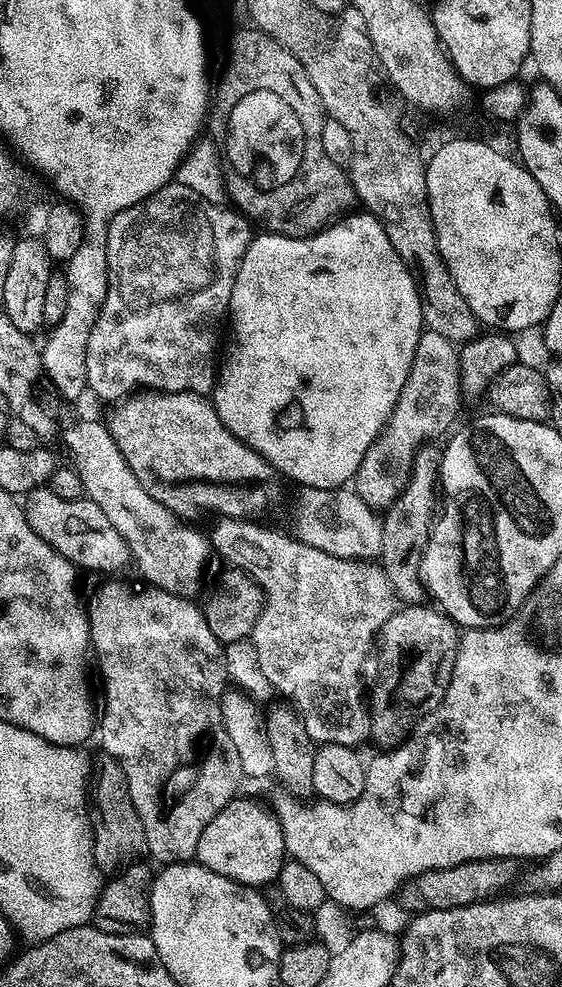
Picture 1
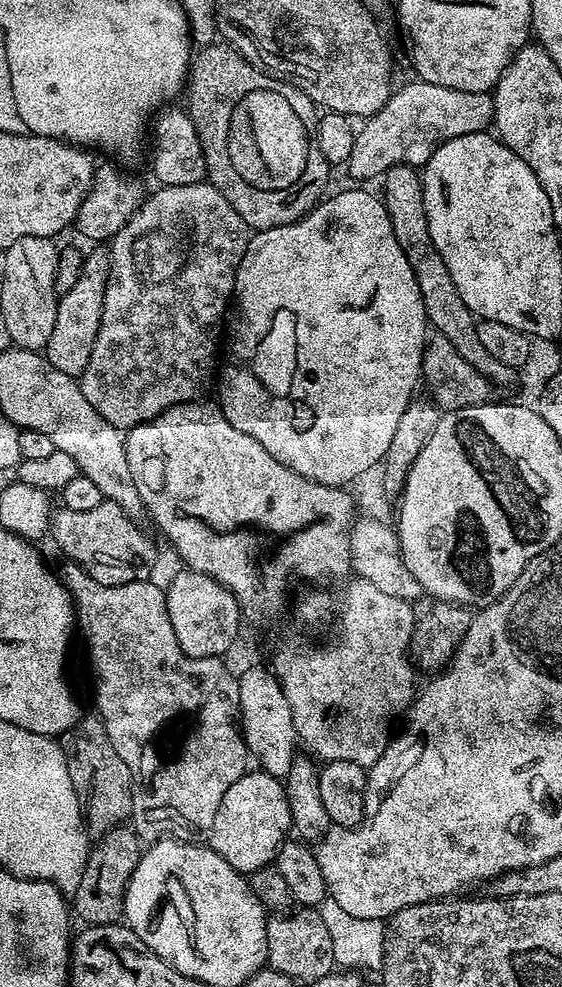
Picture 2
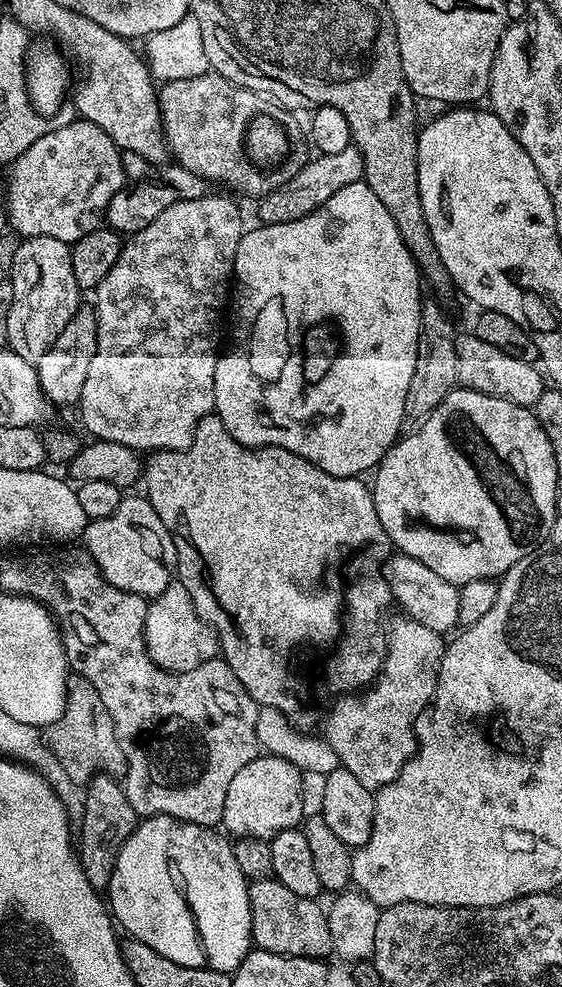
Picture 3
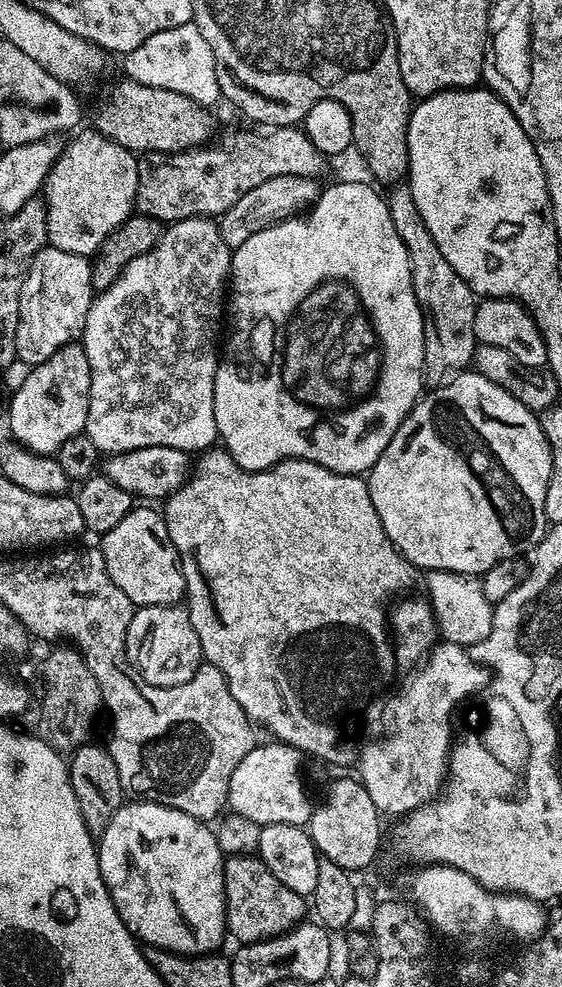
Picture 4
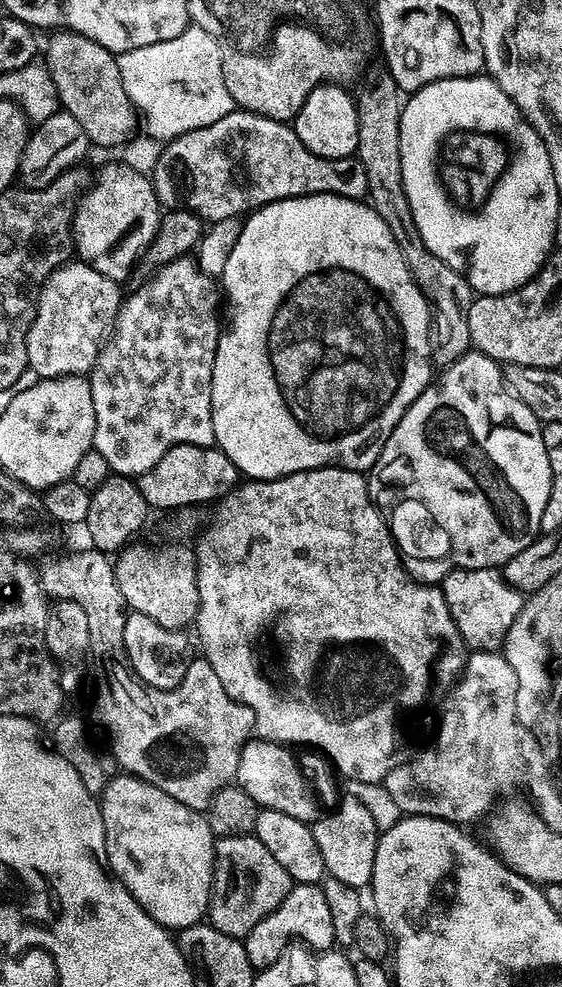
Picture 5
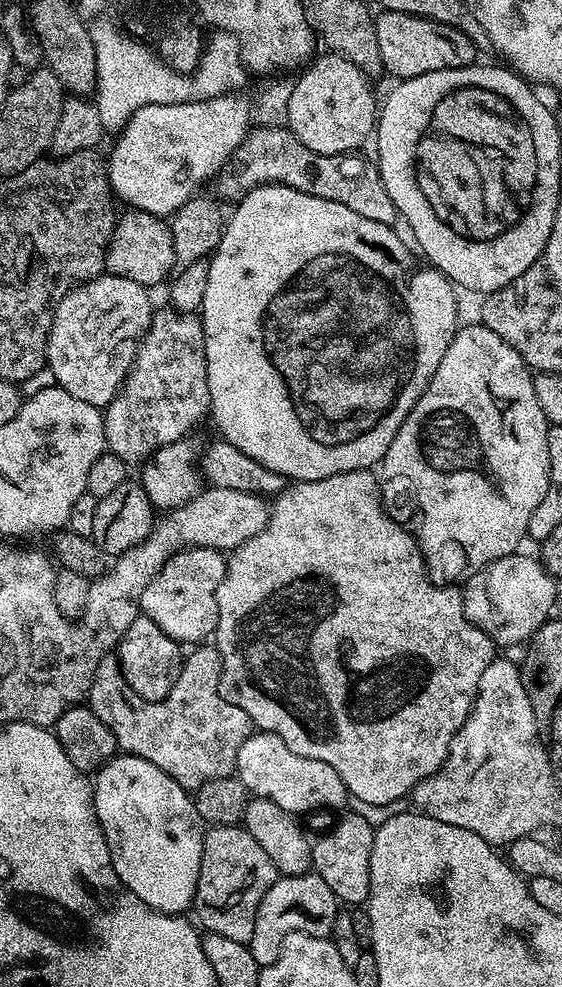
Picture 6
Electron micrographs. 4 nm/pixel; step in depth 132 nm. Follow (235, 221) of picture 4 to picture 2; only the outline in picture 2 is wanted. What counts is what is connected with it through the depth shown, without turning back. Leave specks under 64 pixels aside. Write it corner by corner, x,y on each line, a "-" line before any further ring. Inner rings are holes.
415,83
397,87
382,110
363,121
364,129
361,127
357,131
346,161
346,169
356,179
353,181
368,182
364,180
383,177
384,171
396,164
423,166
442,142
462,134
485,131
492,124
494,106
489,93

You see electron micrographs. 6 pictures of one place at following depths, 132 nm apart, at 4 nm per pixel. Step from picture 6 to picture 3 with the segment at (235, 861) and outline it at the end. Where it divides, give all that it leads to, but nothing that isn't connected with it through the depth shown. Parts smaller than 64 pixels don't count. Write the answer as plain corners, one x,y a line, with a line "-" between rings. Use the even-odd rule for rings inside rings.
274,878
254,880
248,885
248,901
250,902
250,926
252,927
253,945
261,952
282,954
283,956
301,956
324,960
333,955
328,912
319,908
319,903
310,898
302,898
302,894
294,894
294,890
282,886

